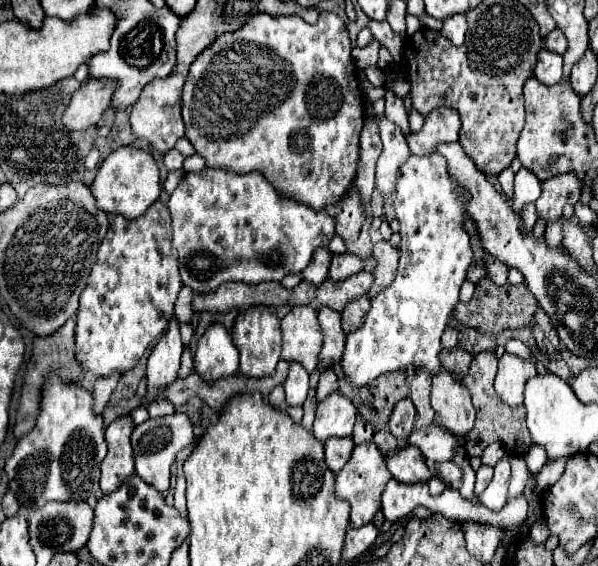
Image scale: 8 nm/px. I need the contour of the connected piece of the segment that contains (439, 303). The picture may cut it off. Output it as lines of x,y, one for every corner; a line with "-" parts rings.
440,153
430,157
410,155
410,159
402,165
402,177
396,185
396,215
400,221
400,265
394,283
382,291
374,301
370,311
364,317
362,329
348,335
346,347
340,359
340,367
344,379
352,387
362,387
374,381
378,375
398,371
398,369
426,369
432,377
440,371
438,353
440,337
448,325
448,319
456,305
460,303
460,287
466,281
466,273
474,261
470,235
464,229
464,221
468,217
466,207
470,201
470,193
460,187
450,175
448,165

